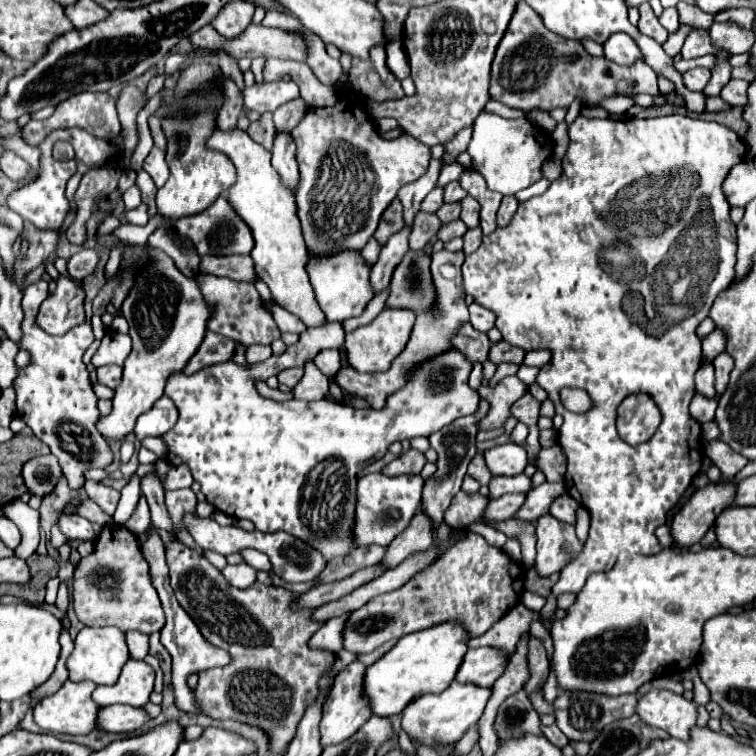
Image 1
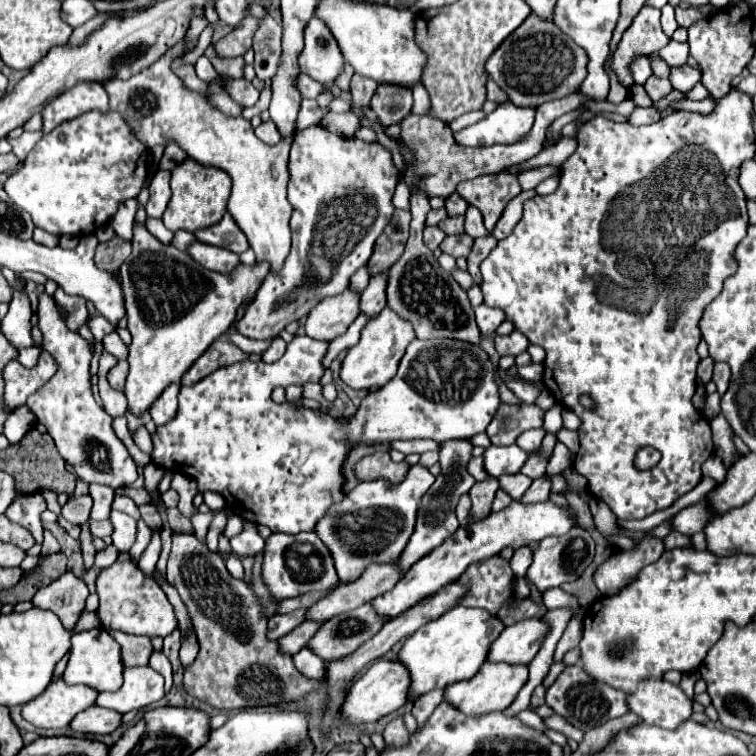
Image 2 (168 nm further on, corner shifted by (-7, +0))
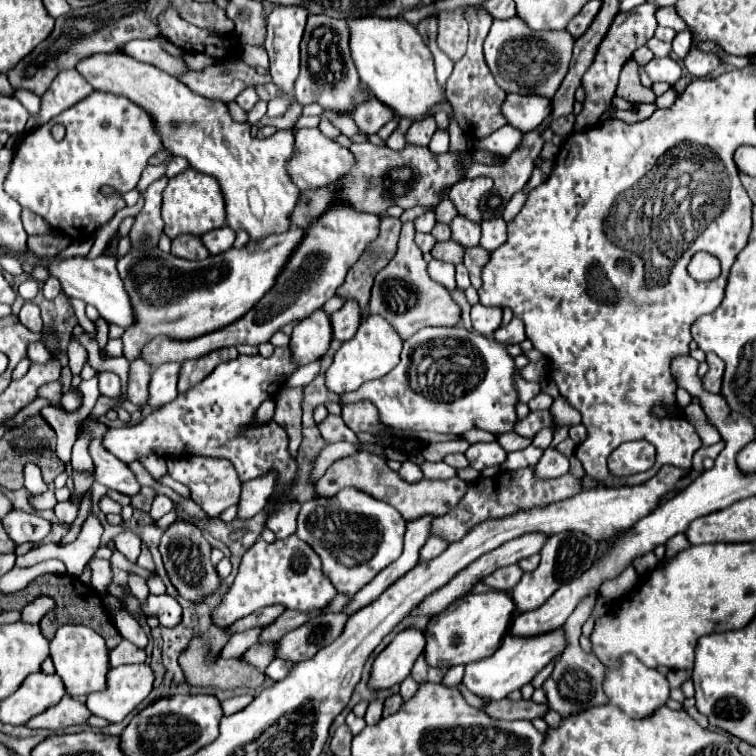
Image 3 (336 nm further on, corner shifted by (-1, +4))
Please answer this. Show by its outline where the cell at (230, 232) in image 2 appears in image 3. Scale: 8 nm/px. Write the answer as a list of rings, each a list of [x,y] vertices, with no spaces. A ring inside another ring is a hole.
[[[223,226],[223,228],[217,228],[213,232],[205,232],[201,236],[205,248],[209,250],[209,254],[221,254],[221,252],[227,252],[229,248],[233,248],[233,242],[235,242],[235,232],[229,228],[229,226]]]

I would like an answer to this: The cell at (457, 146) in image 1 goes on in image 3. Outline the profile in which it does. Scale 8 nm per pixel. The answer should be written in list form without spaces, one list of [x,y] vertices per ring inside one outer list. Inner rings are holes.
[[[371,142],[351,144],[349,150],[355,156],[355,166],[341,178],[341,186],[329,186],[329,188],[317,188],[317,192],[301,192],[297,200],[297,208],[293,210],[293,216],[289,216],[291,226],[307,228],[313,220],[319,220],[323,212],[327,212],[335,202],[347,202],[357,212],[367,212],[375,216],[385,216],[387,208],[397,204],[403,210],[413,206],[437,206],[441,200],[441,190],[447,186],[459,182],[465,178],[467,168],[471,162],[467,162],[463,168],[457,166],[459,158],[465,158],[463,154],[441,154],[435,156],[429,152],[429,148],[411,146],[407,144],[405,150],[395,152],[387,146],[373,146]]]

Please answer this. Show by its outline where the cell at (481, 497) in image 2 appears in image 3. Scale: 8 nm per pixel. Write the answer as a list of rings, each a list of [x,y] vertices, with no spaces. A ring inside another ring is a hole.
[[[431,536],[431,538],[425,542],[425,546],[421,548],[421,558],[419,558],[419,562],[427,562],[427,560],[431,560],[431,558],[437,558],[445,548],[447,548],[445,540],[439,540],[439,536]]]

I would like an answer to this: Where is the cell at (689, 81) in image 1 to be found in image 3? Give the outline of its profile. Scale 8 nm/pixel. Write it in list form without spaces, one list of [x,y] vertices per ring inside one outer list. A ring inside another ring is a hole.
[[[665,56],[665,58],[653,58],[651,62],[645,64],[645,74],[653,80],[653,82],[667,82],[667,84],[675,84],[681,78],[681,66]]]

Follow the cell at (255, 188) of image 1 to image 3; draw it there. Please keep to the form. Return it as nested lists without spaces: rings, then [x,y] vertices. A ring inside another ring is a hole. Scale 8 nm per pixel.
[[[121,50],[87,56],[75,70],[95,90],[123,94],[145,108],[155,118],[157,132],[173,156],[187,158],[191,168],[217,178],[227,204],[227,224],[233,230],[245,230],[251,240],[289,230],[289,214],[299,196],[299,188],[295,188],[285,170],[289,156],[293,156],[295,136],[291,130],[279,130],[265,140],[253,138],[251,124],[233,122],[223,102],[213,102],[191,92],[171,74],[139,62]]]

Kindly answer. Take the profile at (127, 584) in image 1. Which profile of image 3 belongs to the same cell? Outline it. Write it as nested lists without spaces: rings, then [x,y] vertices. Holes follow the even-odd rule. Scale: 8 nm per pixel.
[[[129,596],[129,604],[123,606],[125,610],[139,608],[145,616],[157,616],[163,626],[177,626],[181,622],[181,606],[173,596],[149,596],[145,604],[141,604],[137,598]]]

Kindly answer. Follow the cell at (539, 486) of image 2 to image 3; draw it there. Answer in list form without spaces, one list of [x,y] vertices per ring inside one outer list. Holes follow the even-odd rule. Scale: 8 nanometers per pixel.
[[[547,448],[541,456],[541,460],[535,466],[535,472],[539,478],[557,478],[569,472],[569,458],[561,454],[557,448]]]

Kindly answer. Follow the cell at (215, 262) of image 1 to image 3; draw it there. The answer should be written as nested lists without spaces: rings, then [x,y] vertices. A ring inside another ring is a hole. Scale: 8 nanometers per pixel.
[[[177,236],[173,240],[173,248],[171,248],[173,256],[177,254],[179,258],[185,258],[185,260],[205,260],[209,256],[207,248],[201,244],[201,238],[199,236]]]

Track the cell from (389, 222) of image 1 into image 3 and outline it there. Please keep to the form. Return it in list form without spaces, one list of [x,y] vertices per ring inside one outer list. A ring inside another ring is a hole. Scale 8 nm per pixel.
[[[391,216],[381,218],[379,236],[373,240],[373,244],[369,244],[369,248],[365,248],[365,252],[363,252],[363,256],[359,256],[357,264],[353,264],[353,268],[349,268],[345,284],[341,284],[341,288],[337,290],[337,296],[345,298],[345,300],[355,300],[359,304],[359,308],[363,312],[361,314],[363,320],[369,316],[367,304],[369,304],[369,292],[373,286],[373,278],[395,256],[399,232],[401,232],[399,218],[391,218]]]

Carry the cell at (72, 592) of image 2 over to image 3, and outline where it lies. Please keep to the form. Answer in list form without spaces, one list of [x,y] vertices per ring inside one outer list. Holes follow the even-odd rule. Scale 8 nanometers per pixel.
[[[43,596],[43,598],[37,598],[35,602],[31,602],[29,606],[25,606],[23,608],[23,612],[21,612],[21,620],[25,620],[25,622],[29,622],[29,624],[37,624],[51,608],[55,606],[55,602],[51,600],[51,598],[47,598],[47,596]]]

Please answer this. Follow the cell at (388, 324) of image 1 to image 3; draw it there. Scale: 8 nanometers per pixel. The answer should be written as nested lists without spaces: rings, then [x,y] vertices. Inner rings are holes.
[[[369,316],[357,330],[357,334],[343,342],[341,348],[335,352],[333,364],[325,372],[325,386],[329,392],[343,394],[343,392],[353,392],[361,384],[369,380],[379,380],[385,374],[389,374],[397,364],[399,364],[399,354],[401,354],[401,344],[403,340],[399,334],[385,322],[381,316]]]

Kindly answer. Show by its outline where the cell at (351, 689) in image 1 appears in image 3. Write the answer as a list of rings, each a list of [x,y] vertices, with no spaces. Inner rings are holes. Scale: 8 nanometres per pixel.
[[[405,628],[401,630],[393,642],[377,656],[373,664],[373,672],[369,678],[369,686],[377,690],[391,688],[393,684],[401,684],[419,654],[425,650],[425,634],[419,628]]]

